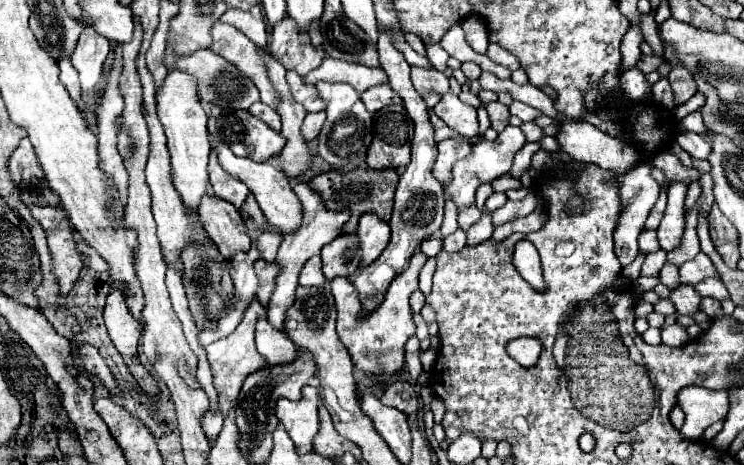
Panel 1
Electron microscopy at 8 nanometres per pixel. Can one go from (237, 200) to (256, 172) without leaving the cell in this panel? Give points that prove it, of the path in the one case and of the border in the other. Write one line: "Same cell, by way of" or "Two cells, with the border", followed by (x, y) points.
Two cells, with the border (212, 148), (218, 151), (218, 160), (221, 167), (227, 173), (237, 176), (243, 183), (246, 183), (250, 194)

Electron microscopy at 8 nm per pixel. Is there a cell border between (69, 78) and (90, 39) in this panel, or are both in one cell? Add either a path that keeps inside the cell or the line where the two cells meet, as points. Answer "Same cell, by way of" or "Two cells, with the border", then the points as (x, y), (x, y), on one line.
Two cells, with the border (71, 55), (72, 64), (78, 71), (82, 92)

